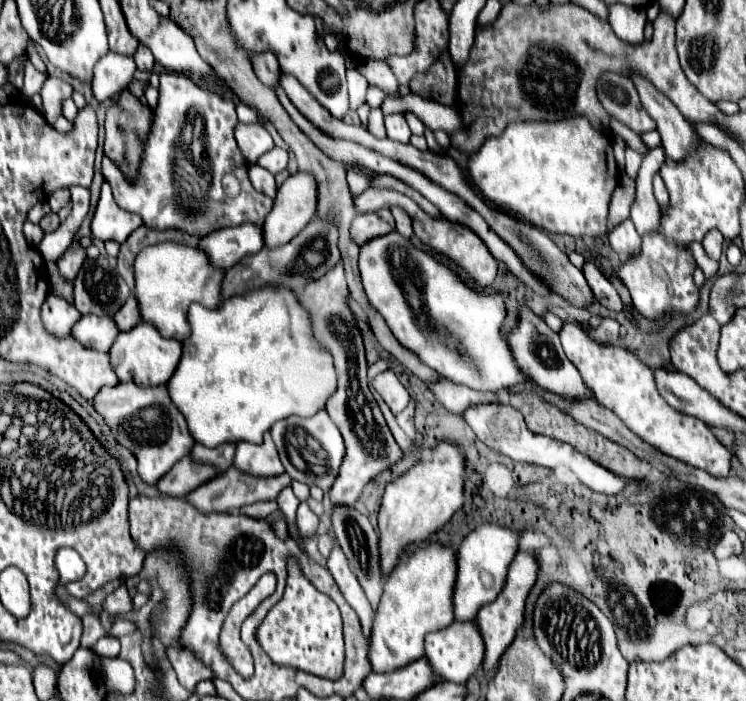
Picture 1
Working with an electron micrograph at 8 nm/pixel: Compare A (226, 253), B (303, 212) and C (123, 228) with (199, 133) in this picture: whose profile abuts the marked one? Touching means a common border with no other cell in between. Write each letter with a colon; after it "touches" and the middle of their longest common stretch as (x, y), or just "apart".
A: touches (231, 226)
B: touches (268, 213)
C: touches (122, 207)

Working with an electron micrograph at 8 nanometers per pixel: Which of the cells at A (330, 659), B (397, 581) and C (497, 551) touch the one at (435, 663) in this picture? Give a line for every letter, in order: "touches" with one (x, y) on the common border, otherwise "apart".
A: apart
B: touches (431, 632)
C: touches (464, 621)

